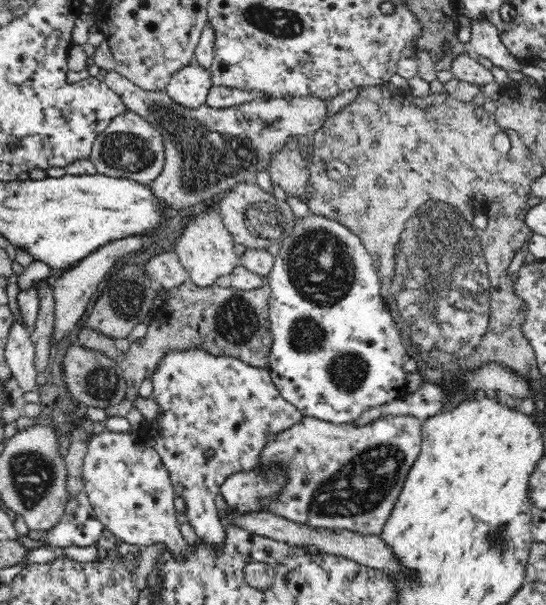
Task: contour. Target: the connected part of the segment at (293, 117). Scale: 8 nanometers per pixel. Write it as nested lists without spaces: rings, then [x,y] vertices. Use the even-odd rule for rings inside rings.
[[[100,69],[97,77],[120,96],[127,110],[146,119],[162,134],[166,145],[166,163],[162,175],[150,185],[156,198],[160,198],[163,203],[169,203],[165,207],[167,217],[176,215],[180,209],[188,205],[222,194],[222,191],[228,192],[240,183],[256,184],[260,171],[267,172],[274,157],[282,153],[282,149],[287,148],[287,140],[292,137],[303,139],[318,132],[327,119],[326,103],[314,96],[254,100],[224,109],[214,109],[206,104],[190,109],[170,100],[165,90],[146,91],[139,88],[115,69],[110,71]]]

